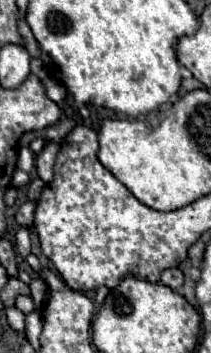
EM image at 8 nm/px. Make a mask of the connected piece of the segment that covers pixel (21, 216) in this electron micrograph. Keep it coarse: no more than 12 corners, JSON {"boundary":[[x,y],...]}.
{"boundary":[[32,201],[20,205],[16,223],[30,227],[36,205]]}

